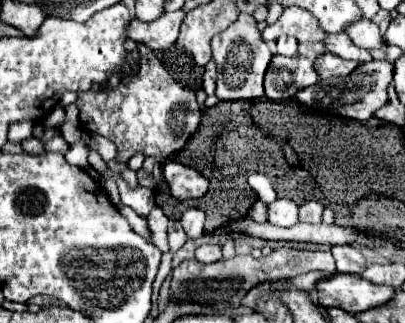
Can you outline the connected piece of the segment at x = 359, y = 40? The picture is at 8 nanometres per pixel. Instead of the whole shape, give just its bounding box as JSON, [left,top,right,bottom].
[344,18,384,50]

